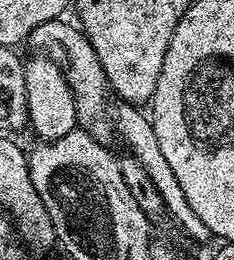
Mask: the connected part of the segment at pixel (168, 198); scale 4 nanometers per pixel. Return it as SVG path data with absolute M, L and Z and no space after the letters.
M61 18L48 21L44 25L36 25L32 29L28 40L28 47L34 50L39 56L50 59L64 73L68 85L76 100L76 117L78 127L87 131L96 141L110 145L113 139L119 135L125 150L136 157L152 177L156 189L160 189L160 197L164 197L166 212L170 217L191 235L198 243L211 242L212 236L208 225L200 221L199 215L193 211L192 205L188 205L188 196L184 193L180 181L176 181L176 173L168 166L168 160L160 149L160 141L156 141L156 129L154 128L151 116L146 115L145 110L139 109L133 103L119 102L113 91L110 90L110 82L96 57L96 49L88 41L88 37L73 22L62 23Z

